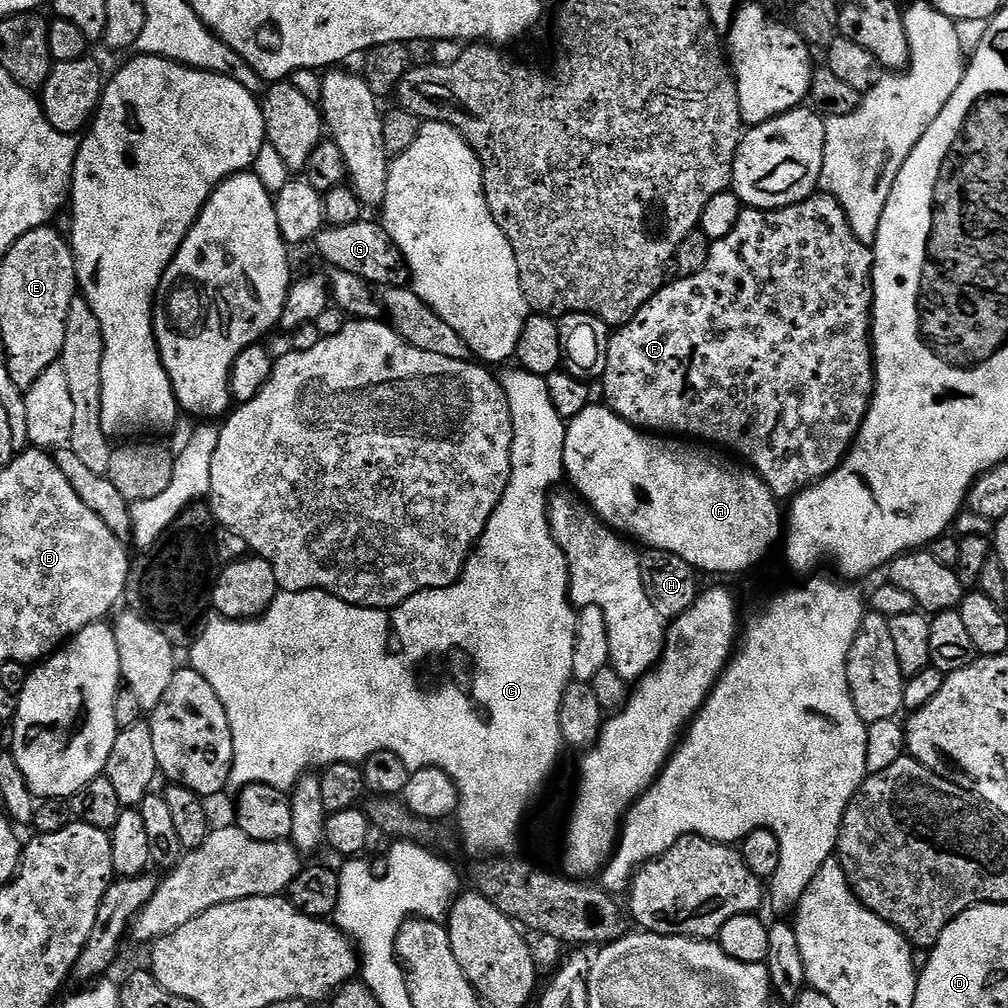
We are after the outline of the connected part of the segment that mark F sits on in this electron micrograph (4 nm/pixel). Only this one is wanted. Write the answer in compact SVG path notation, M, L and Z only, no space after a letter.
M813 194L801 204L792 204L788 208L765 210L745 207L734 230L726 234L726 238L711 241L708 261L706 266L702 266L702 270L698 270L698 274L673 279L673 284L672 281L665 283L654 294L654 298L650 298L650 302L643 304L638 314L630 318L630 322L619 325L609 335L606 370L602 377L603 403L635 428L651 430L656 434L679 434L712 446L725 444L726 447L733 448L737 457L745 456L740 458L746 461L747 467L756 475L763 478L777 501L791 501L799 492L803 492L811 484L817 484L839 468L860 432L868 407L872 405L872 394L876 390L871 337L873 263L873 249L854 238L854 230L850 230L850 222L833 196Z

